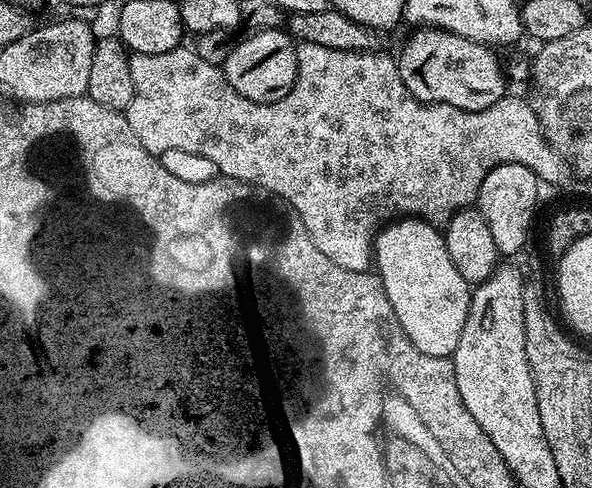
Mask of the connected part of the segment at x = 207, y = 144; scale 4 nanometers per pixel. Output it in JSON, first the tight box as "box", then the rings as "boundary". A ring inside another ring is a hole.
{"box":[126,42,574,270],"boundary":[[[301,42],[296,47],[294,88],[290,88],[290,92],[286,92],[286,96],[282,96],[282,100],[277,102],[251,102],[238,92],[234,92],[221,67],[202,60],[202,56],[198,56],[195,49],[184,49],[177,48],[157,54],[132,54],[128,59],[130,80],[134,80],[134,96],[128,105],[126,117],[134,136],[138,136],[142,148],[157,156],[165,156],[164,154],[170,153],[171,150],[177,150],[180,154],[193,154],[196,158],[204,157],[206,161],[213,162],[220,169],[217,171],[223,177],[260,186],[275,194],[277,198],[284,199],[302,220],[317,248],[326,256],[330,256],[334,264],[347,270],[368,270],[373,265],[377,233],[397,212],[404,216],[423,218],[424,221],[433,224],[447,224],[460,210],[471,207],[475,203],[476,197],[480,195],[482,180],[486,180],[486,172],[498,168],[498,164],[522,164],[530,168],[530,172],[534,172],[541,183],[548,185],[549,182],[552,186],[562,185],[574,174],[573,167],[569,166],[568,161],[548,142],[548,137],[544,134],[538,116],[527,97],[505,96],[490,104],[490,108],[481,110],[463,110],[441,102],[419,102],[406,88],[406,84],[402,84],[402,76],[396,67],[397,59],[393,55],[391,58],[388,54],[371,50],[339,50],[322,48],[322,44]]]}

